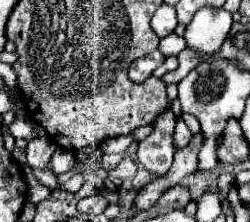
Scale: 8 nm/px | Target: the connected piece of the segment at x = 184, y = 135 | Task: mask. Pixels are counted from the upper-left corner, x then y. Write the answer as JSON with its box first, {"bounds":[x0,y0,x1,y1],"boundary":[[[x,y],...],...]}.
{"bounds":[174,117,192,147],"boundary":[[[180,117],[178,123],[176,123],[176,133],[174,133],[174,139],[176,139],[176,147],[186,147],[188,141],[192,139],[192,131],[188,129],[188,125],[184,123],[184,119]]]}

